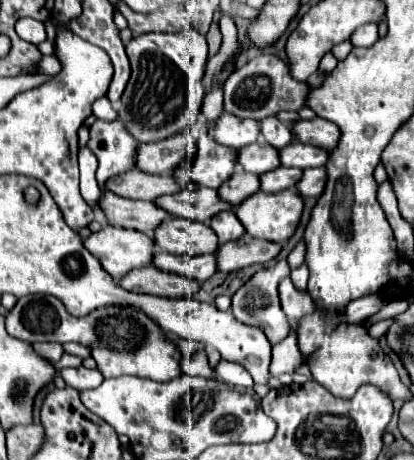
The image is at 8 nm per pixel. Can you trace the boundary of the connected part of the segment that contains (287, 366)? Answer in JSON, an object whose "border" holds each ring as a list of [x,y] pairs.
{"border":[[[293,327],[293,333],[285,341],[281,341],[273,347],[271,375],[279,377],[281,373],[295,373],[297,365],[301,365],[301,361],[303,361],[303,357],[297,349],[297,337],[295,337],[295,327]]]}

